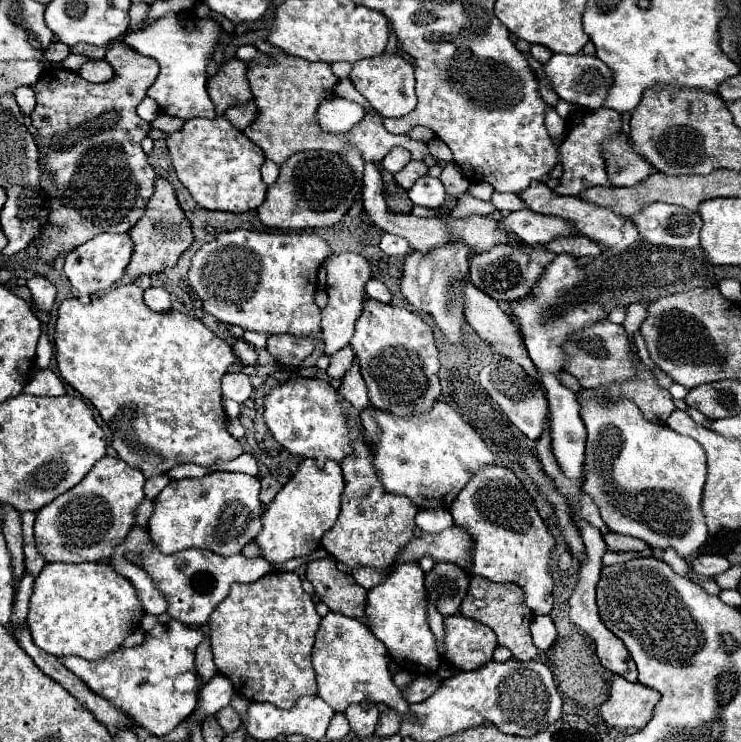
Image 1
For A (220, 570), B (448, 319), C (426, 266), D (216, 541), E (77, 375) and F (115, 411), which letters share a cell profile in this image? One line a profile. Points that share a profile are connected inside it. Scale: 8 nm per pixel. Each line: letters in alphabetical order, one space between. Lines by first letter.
A
B C
D
E F

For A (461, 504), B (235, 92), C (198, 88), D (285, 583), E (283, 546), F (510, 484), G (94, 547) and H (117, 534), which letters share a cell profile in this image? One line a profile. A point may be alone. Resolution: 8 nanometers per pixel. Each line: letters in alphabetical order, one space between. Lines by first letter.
A F
B
C
D
E
G H

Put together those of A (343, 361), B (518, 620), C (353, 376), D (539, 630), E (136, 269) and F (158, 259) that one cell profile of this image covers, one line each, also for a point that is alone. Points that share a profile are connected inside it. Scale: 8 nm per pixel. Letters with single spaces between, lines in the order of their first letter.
A
B
C
D
E F

